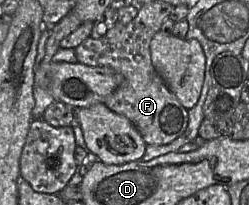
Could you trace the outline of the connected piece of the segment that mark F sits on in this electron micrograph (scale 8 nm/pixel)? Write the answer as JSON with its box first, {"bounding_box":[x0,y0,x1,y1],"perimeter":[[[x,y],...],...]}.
{"bounding_box":[76,21,188,145],"perimeter":[[[133,21],[116,23],[100,38],[88,37],[76,48],[77,62],[88,66],[105,66],[122,77],[120,85],[109,94],[104,104],[112,111],[127,117],[142,138],[150,145],[166,145],[181,136],[188,126],[188,110],[170,90],[155,70],[150,53],[150,43],[155,32],[138,27]]]}

